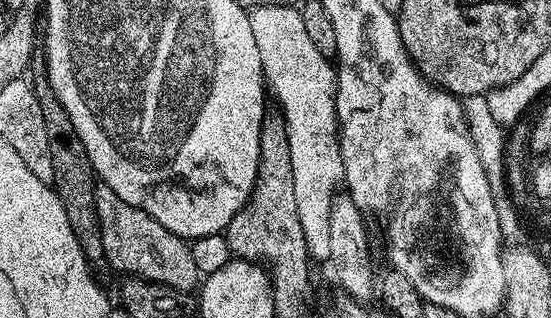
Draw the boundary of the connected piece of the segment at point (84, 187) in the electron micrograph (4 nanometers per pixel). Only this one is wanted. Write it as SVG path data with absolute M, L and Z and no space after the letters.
M35 45L28 76L36 94L36 100L40 104L40 112L44 117L44 126L47 127L47 139L52 157L52 186L64 206L68 224L72 227L72 232L80 242L81 252L86 257L91 269L100 274L103 269L107 269L106 256L104 254L103 238L99 230L99 219L96 218L95 210L95 186L98 183L94 173L91 159L88 152L76 132L68 112L64 110L63 104L56 98L55 91L52 90L50 79L47 76L46 49L43 45Z

